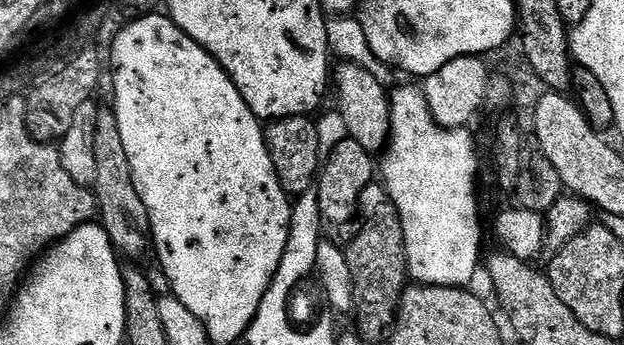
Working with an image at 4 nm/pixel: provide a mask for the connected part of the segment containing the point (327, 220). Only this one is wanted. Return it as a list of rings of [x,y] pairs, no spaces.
[[[350,136],[341,144],[330,147],[328,156],[322,163],[314,187],[317,204],[321,212],[323,238],[336,244],[349,244],[359,234],[361,217],[359,218],[359,197],[367,190],[371,177],[376,177],[377,162],[373,159],[372,151],[361,148]]]

